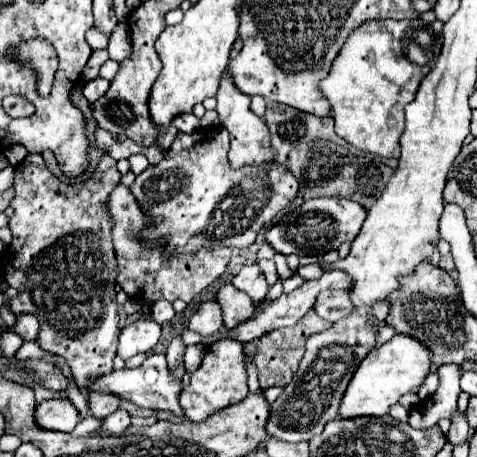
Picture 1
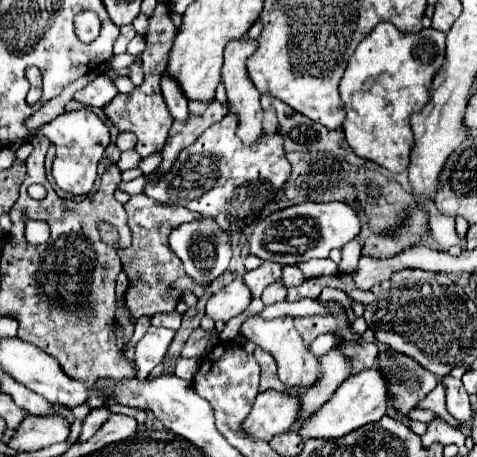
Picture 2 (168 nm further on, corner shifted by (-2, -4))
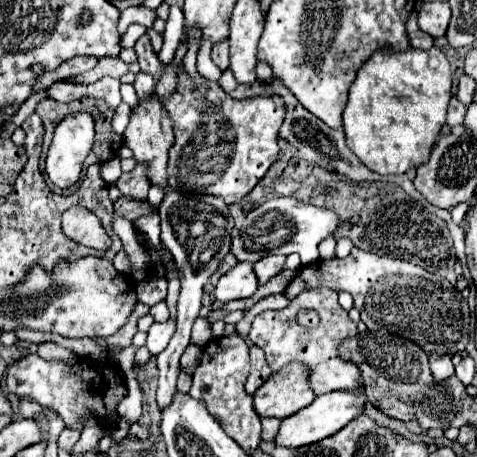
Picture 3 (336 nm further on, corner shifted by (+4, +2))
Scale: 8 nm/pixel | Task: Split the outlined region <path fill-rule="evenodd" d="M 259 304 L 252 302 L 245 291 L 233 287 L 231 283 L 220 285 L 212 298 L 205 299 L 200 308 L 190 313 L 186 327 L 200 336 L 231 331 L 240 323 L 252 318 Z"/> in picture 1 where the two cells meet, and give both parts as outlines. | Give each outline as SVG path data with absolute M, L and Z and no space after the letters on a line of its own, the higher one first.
M231 283L220 285L215 296L217 302L220 302L224 328L227 331L252 318L259 307L259 304L252 302L252 298L249 298L245 291L233 287Z
M217 296L205 299L197 311L190 313L188 320L189 324L186 327L200 336L209 336L225 330L223 312L220 302L217 302Z

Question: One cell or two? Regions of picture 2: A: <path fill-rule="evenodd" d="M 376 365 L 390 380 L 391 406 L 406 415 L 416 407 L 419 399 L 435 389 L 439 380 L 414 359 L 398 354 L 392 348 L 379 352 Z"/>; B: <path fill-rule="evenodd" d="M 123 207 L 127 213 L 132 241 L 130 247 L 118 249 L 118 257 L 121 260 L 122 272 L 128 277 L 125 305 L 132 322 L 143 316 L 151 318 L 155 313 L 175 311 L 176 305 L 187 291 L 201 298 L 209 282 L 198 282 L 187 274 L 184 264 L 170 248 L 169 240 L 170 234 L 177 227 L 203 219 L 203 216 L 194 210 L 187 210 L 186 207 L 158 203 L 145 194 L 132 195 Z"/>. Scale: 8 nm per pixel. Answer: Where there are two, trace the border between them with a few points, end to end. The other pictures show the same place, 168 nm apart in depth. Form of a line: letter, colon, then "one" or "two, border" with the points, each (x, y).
A: one
B: one

